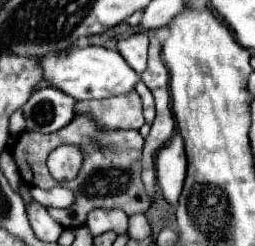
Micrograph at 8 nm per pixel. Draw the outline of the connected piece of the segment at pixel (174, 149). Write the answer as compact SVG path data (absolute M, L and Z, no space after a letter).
M174 136L162 150L156 154L156 166L158 166L158 186L164 194L164 198L176 206L184 178L186 178L186 152L184 152L184 142L182 136Z

